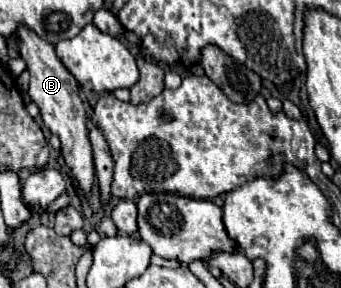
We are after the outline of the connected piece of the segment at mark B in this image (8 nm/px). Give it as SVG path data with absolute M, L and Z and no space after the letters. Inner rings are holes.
M18 26L16 32L18 46L20 46L20 56L28 66L30 72L30 90L28 96L38 104L42 122L46 128L56 134L62 142L62 156L72 170L74 178L78 180L80 188L90 194L92 182L94 182L94 160L92 160L92 146L88 140L88 130L86 130L86 112L82 106L82 100L78 96L78 82L76 78L66 70L66 66L60 62L56 56L56 48L42 40L34 30L26 26Z

